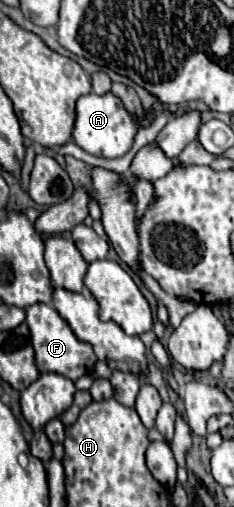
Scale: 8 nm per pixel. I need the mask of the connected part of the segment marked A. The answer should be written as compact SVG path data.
M90 92L88 96L80 96L80 100L76 102L76 122L74 122L72 136L82 150L94 156L120 158L132 148L138 126L150 126L154 122L154 116L156 114L152 110L146 112L146 116L130 114L124 108L124 104L120 104L120 98L114 96L112 92L106 92L106 94Z

